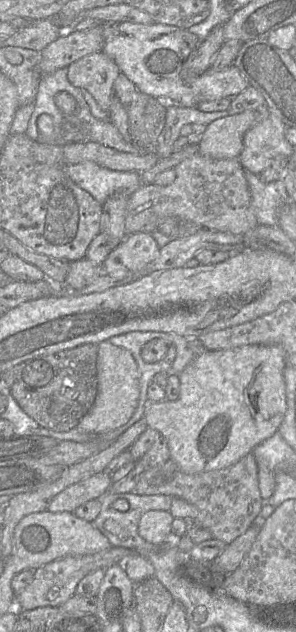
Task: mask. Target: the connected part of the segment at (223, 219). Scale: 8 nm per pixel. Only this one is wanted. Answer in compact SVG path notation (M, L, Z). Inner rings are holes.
M198 152L175 168L176 178L167 186L142 185L128 197L125 231L151 233L160 219L177 216L203 228L236 235L251 233L259 225L255 216L247 180L238 158L212 159Z

